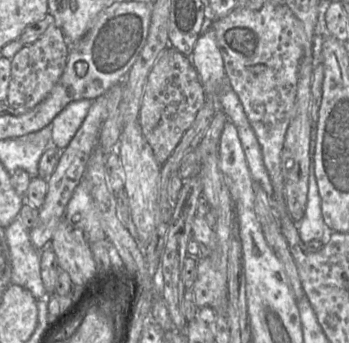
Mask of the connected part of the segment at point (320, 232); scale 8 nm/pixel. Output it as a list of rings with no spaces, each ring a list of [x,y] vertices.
[[[317,181],[309,183],[306,210],[302,220],[297,224],[300,239],[304,244],[312,240],[321,240],[325,235],[332,232],[324,223],[321,211],[321,199]]]

